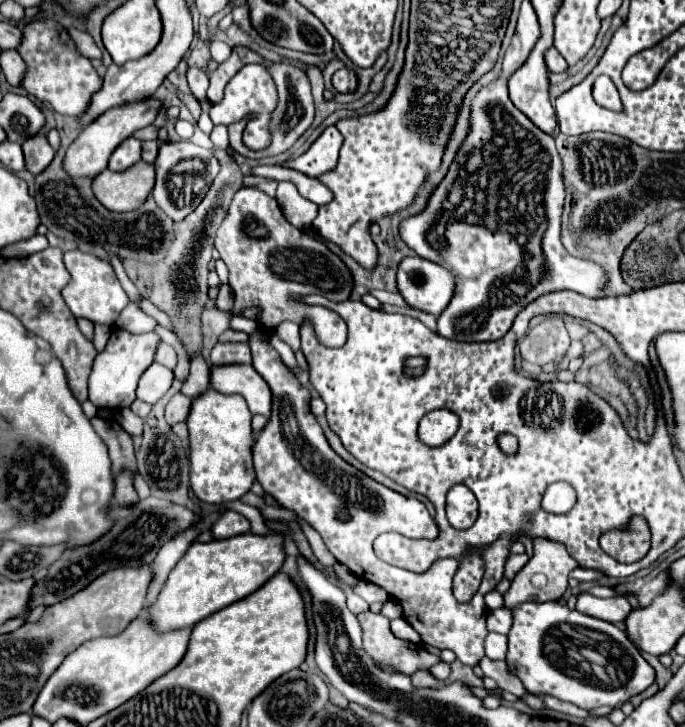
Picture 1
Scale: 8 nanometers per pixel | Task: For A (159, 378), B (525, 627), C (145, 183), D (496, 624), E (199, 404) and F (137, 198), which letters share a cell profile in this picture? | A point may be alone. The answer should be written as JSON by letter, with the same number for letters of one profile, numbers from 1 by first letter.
{"A":1,"B":2,"C":3,"D":4,"E":5,"F":3}

